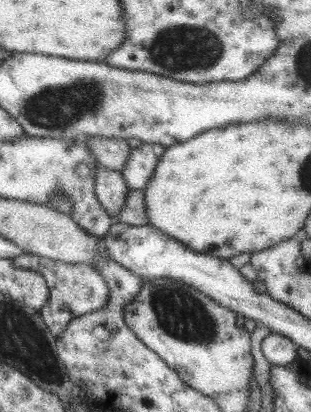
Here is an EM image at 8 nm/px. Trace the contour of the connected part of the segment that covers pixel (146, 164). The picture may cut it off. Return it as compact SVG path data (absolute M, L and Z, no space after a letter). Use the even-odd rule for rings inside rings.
M141 143L132 148L120 171L127 188L142 190L163 154L164 147L155 143Z

